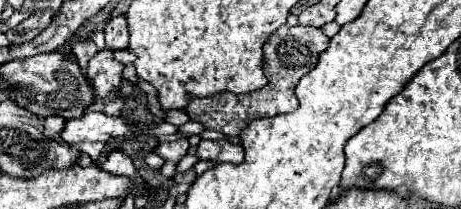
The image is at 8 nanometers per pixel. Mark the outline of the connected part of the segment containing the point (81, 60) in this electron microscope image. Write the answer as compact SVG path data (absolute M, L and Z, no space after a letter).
M77 41L77 43L73 45L73 53L75 53L75 57L77 57L77 63L79 63L81 71L85 73L85 67L87 67L89 59L97 53L97 45L95 45L93 41Z

